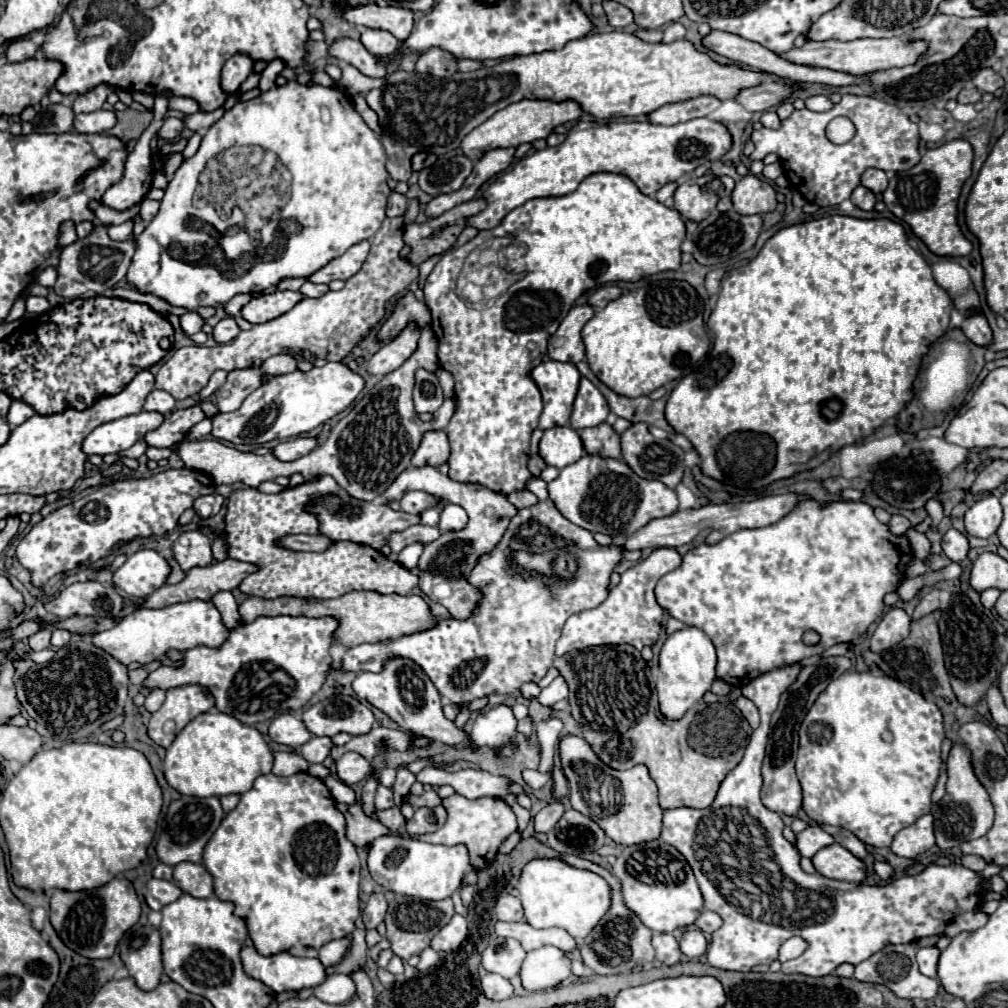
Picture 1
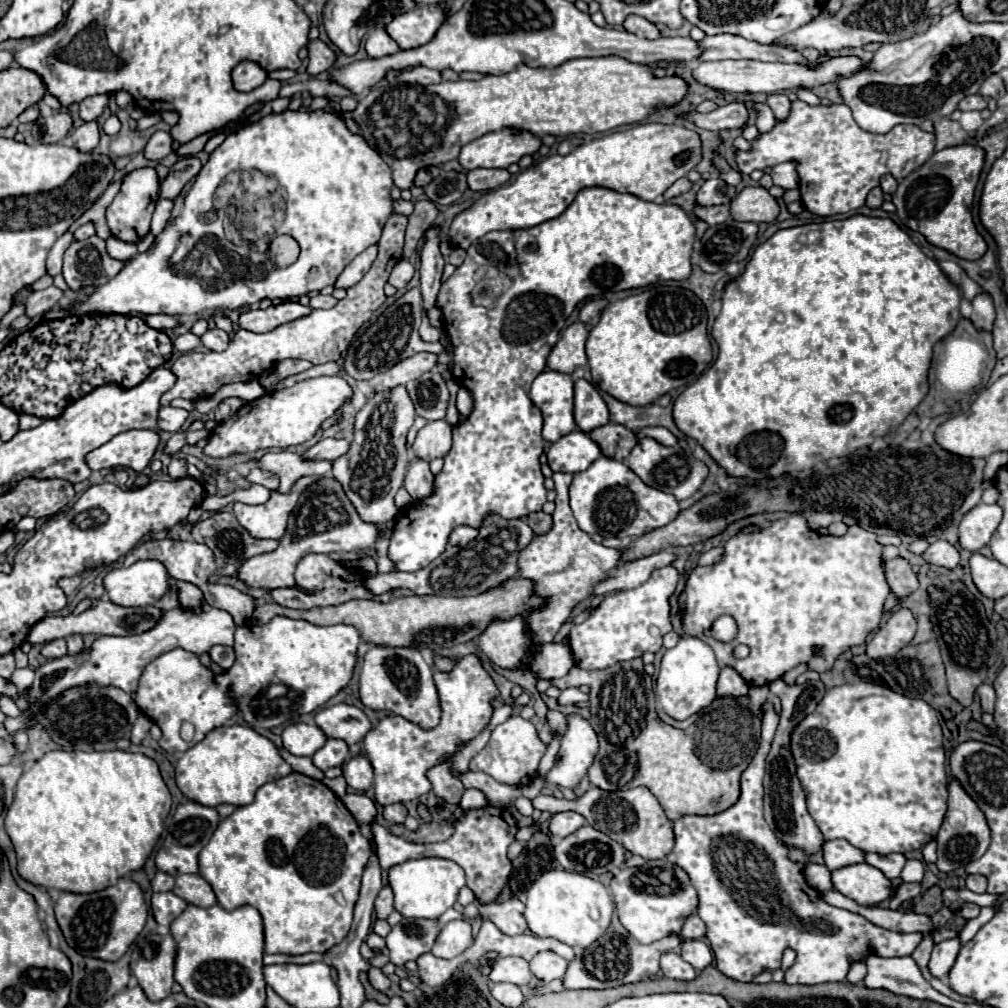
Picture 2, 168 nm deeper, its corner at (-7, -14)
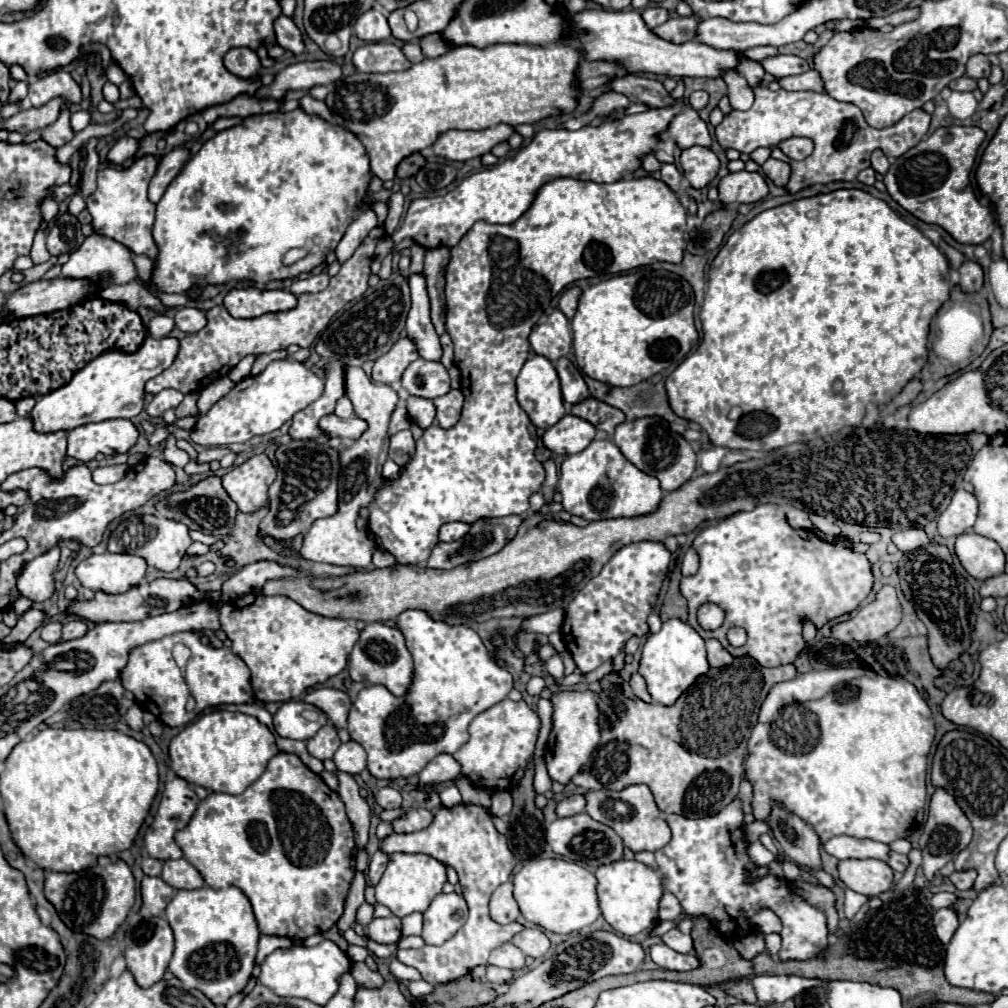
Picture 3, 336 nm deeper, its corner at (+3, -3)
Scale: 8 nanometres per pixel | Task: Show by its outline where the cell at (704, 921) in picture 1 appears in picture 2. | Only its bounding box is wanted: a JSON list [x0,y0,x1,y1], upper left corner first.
[680,913,706,939]

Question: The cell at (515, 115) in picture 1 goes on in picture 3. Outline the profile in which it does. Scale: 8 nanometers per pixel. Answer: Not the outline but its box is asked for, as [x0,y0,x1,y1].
[432,124,516,160]

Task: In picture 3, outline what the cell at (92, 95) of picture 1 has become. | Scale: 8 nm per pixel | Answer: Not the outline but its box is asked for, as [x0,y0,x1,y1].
[28,70,82,106]

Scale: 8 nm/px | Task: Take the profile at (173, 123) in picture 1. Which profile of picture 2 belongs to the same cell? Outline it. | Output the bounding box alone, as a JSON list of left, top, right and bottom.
[144,131,172,161]

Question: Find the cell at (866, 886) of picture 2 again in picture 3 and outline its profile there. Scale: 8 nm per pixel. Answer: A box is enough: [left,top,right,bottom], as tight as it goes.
[838,860,894,896]

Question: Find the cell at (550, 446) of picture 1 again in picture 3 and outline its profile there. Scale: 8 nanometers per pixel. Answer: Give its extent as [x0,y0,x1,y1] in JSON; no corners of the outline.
[542,414,596,456]

